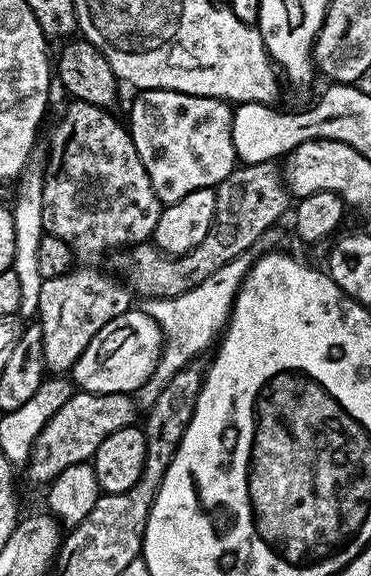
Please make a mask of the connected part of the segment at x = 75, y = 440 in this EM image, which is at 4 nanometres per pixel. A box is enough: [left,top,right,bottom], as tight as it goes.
[27,392,138,483]

